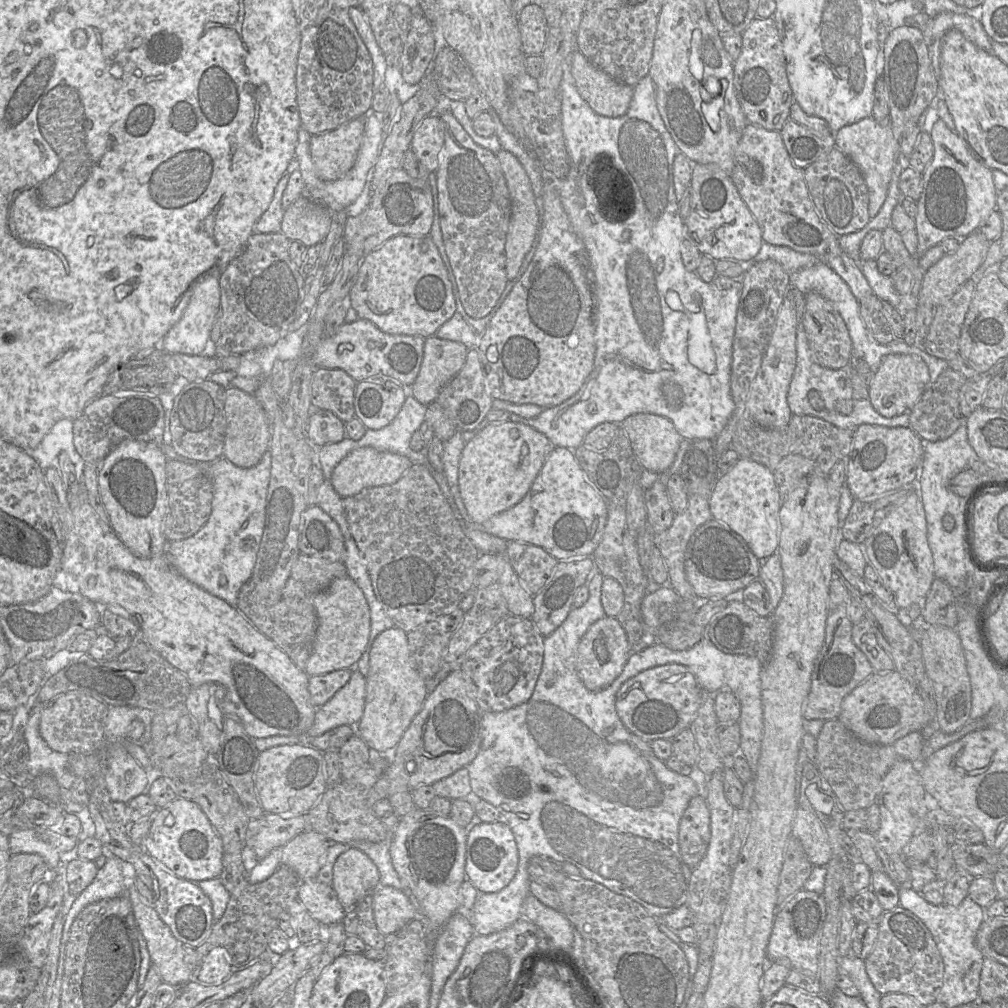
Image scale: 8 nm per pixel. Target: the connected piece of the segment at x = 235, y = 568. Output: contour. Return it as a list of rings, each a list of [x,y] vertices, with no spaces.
[[[169,443],[161,447],[168,460],[197,464],[208,474],[213,485],[212,508],[207,522],[194,535],[168,542],[166,558],[187,580],[236,606],[241,586],[251,578],[263,534],[271,453],[267,450],[256,466],[241,468],[224,457],[215,461],[195,461],[178,455]]]

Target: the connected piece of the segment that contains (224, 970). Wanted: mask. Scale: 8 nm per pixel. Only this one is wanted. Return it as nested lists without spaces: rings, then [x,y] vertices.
[[[223,947],[213,948],[203,959],[194,979],[203,984],[220,984],[233,972],[233,961]]]

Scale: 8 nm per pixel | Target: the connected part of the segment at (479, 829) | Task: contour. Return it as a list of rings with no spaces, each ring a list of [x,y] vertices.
[[[477,820],[467,832],[466,878],[480,893],[502,890],[513,879],[518,867],[518,849],[510,827],[504,822],[485,823]]]

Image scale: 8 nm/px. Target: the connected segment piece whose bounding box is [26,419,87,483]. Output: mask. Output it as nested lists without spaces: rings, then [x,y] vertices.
[[[62,419],[58,421],[35,449],[26,452],[35,458],[43,470],[57,469],[59,454],[66,452],[75,465],[78,483],[82,483],[82,471],[87,463],[75,449],[72,420]]]

